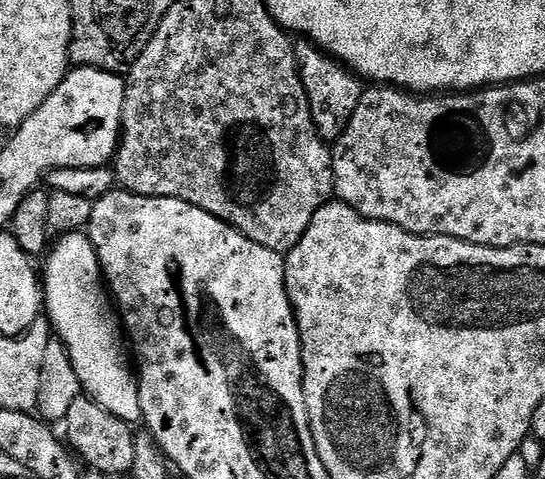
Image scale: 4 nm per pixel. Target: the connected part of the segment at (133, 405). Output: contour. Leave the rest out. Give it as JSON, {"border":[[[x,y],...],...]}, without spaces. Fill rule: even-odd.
{"border":[[[74,231],[61,236],[49,248],[44,262],[44,311],[53,334],[68,349],[83,392],[94,399],[96,405],[108,409],[112,417],[120,417],[131,425],[141,424],[138,375],[130,372],[132,359],[124,338],[124,327],[111,296],[104,293],[102,266],[89,234]]]}

